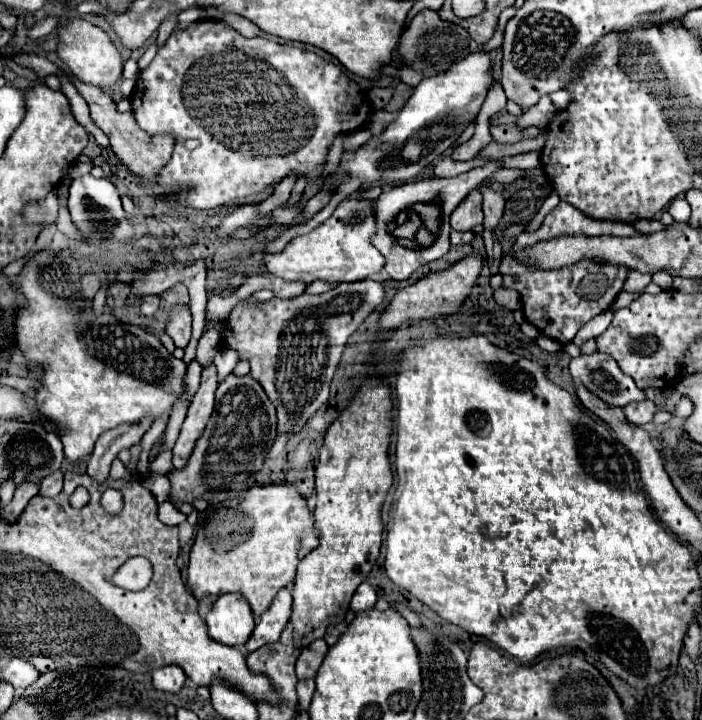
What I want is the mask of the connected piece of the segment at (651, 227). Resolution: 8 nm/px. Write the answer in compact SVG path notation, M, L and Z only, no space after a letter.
M635 219L631 221L631 225L641 233L653 233L653 231L661 231L663 229L663 223L657 221L657 219Z

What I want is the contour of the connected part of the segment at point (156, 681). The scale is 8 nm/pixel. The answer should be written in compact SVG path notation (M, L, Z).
M167 665L167 667L159 667L153 671L153 687L159 691L179 693L185 679L187 679L187 675L177 665Z

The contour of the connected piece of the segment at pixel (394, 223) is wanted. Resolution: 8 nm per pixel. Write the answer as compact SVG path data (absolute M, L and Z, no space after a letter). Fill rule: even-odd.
M495 163L485 167L471 169L469 173L461 173L459 177L451 179L425 179L417 183L407 183L401 187L393 187L387 193L381 193L375 199L375 223L377 231L371 237L371 243L381 251L385 257L385 271L391 279L403 281L421 265L441 259L451 243L449 243L449 215L451 211L465 199L465 195L475 189L483 179L493 175L501 169ZM409 231L411 235L409 235Z

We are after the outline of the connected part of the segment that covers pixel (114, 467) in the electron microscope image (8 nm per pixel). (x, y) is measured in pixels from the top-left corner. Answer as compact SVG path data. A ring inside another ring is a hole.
M115 459L111 465L109 476L113 479L131 479L131 473L124 466L119 459Z

